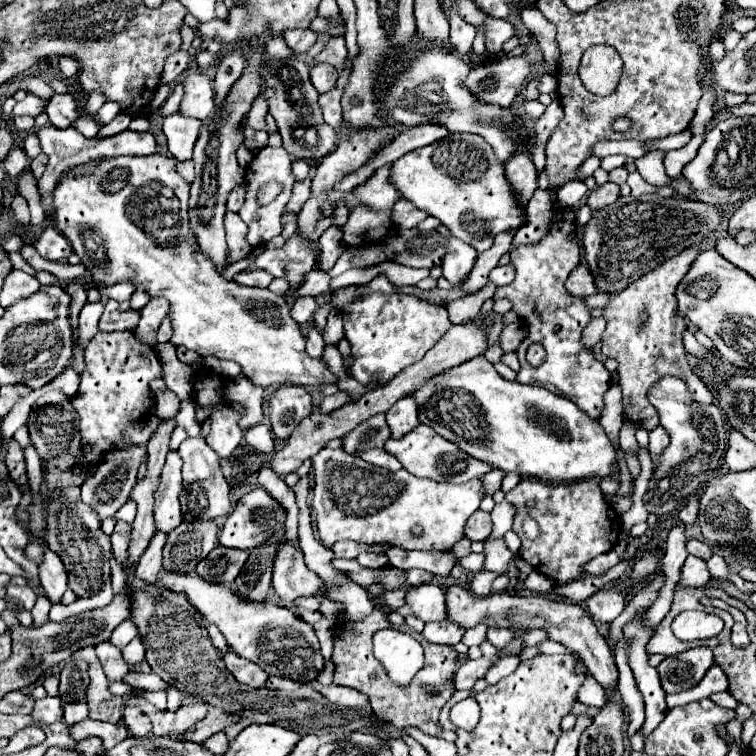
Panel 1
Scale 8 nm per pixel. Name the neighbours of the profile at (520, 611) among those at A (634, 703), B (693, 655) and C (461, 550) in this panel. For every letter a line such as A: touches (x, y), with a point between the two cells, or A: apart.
A: touches (617, 670)
B: apart
C: apart

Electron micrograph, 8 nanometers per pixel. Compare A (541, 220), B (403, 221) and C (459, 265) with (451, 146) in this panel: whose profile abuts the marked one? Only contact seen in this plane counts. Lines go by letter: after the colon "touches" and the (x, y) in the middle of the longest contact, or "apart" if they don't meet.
A: touches (524, 219)
B: touches (414, 204)
C: touches (465, 242)

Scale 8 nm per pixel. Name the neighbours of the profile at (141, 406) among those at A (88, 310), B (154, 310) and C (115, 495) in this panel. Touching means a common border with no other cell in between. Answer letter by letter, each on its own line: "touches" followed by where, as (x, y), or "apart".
A: touches (90, 338)
B: touches (142, 341)
C: touches (113, 451)

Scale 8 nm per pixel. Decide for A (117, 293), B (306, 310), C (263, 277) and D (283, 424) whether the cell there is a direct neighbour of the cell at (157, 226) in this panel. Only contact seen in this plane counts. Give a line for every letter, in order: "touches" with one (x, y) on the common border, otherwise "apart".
A: touches (121, 283)
B: touches (292, 316)
C: touches (248, 285)
D: touches (289, 384)

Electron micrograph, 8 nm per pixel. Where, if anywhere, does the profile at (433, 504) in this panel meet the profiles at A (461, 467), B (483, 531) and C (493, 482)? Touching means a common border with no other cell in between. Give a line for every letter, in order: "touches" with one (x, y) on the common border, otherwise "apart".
A: touches (436, 480)
B: touches (467, 519)
C: touches (482, 486)

